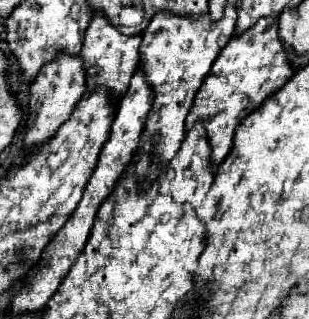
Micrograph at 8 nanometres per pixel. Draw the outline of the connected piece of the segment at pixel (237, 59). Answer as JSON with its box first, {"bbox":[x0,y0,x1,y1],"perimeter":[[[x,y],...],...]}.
{"bbox":[187,19,293,167],"perimeter":[[[259,19],[245,35],[233,37],[219,57],[215,59],[209,77],[205,77],[201,89],[195,95],[195,103],[187,115],[187,131],[195,123],[203,123],[207,139],[211,143],[211,163],[217,167],[231,151],[235,127],[255,109],[263,105],[267,97],[279,91],[293,75],[287,55],[277,35],[277,19]]]}

